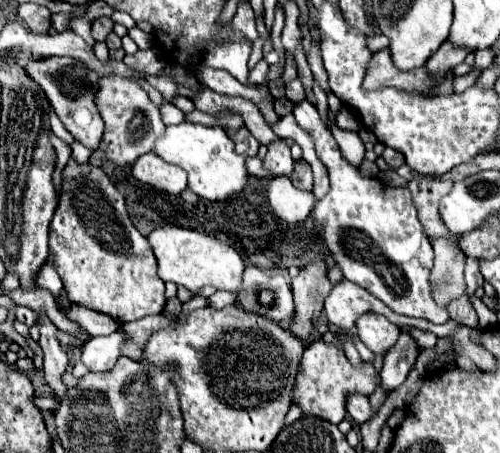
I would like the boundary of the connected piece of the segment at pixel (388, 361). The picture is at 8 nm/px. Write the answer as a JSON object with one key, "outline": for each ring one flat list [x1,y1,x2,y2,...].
{"outline":[[408,331,400,333,398,343,386,353,384,357,384,365,380,371,382,377,382,387,390,393,394,391,398,385,402,385,410,373,410,369,416,363,418,357,418,347,416,341,412,339,412,335]]}

